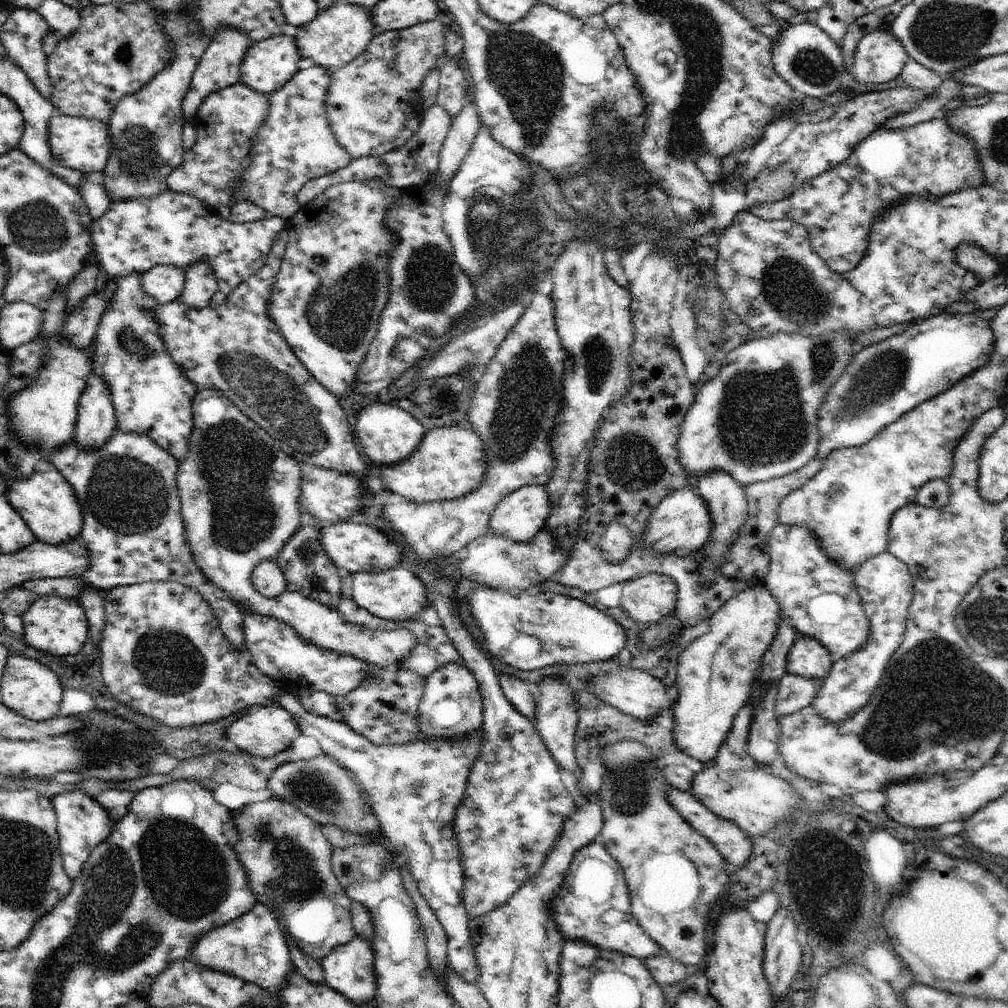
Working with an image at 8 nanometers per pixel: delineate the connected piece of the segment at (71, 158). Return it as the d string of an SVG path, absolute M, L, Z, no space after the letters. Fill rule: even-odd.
M61 115L49 121L49 146L52 155L67 168L89 173L103 173L110 157L109 126L97 119Z

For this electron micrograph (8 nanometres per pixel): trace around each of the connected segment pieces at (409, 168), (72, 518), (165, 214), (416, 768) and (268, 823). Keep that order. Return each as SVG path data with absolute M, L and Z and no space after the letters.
M433 105L426 110L416 133L404 146L381 156L352 159L345 168L306 182L297 195L299 206L301 208L306 207L330 186L351 181L367 182L378 179L388 187L396 187L402 190L425 184L439 168L440 150L448 132L451 130L452 124L453 119L450 114L442 106Z
M58 470L34 472L21 481L6 479L5 496L10 505L20 514L37 541L50 545L65 544L79 537L83 515L72 486Z
M167 189L156 197L113 201L99 220L93 220L91 238L98 264L113 278L128 277L130 274L142 275L163 265L187 271L192 264L202 260L215 275L218 291L228 297L242 282L260 271L276 236L287 226L286 220L273 215L252 223L232 223L218 209L204 205L198 198Z
M280 691L273 699L281 708L292 714L302 735L310 736L322 747L326 755L342 763L351 772L366 792L366 802L380 822L380 832L395 851L395 862L400 867L408 866L420 895L434 910L436 919L444 928L447 937L447 964L462 981L474 985L479 976L479 967L468 931L469 917L464 909L461 895L464 876L460 861L460 850L454 831L456 808L464 799L465 787L471 765L478 759L481 746L481 730L454 741L412 741L404 745L376 745L368 738L358 735L346 723L334 722L328 717L310 714L300 705L300 698L287 691Z
M276 797L248 804L232 814L237 831L233 852L247 873L249 888L257 903L268 906L277 918L277 924L282 922L283 928L286 920L308 902L330 900L336 906L332 912L338 922L332 926L332 940L324 940L324 944L318 946L308 946L306 955L320 962L334 948L348 943L356 935L349 912L352 900L344 893L332 872L331 857L334 849L322 834L323 822L313 820L297 805Z

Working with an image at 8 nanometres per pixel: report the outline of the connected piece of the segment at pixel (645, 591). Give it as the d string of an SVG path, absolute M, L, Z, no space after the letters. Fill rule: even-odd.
M652 572L625 583L621 590L621 609L640 625L664 620L674 612L677 587L671 577Z

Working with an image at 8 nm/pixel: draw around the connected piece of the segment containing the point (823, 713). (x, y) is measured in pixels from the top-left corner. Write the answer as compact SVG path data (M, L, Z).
M887 551L865 561L855 574L855 586L866 617L870 620L871 636L864 649L850 657L842 657L833 664L831 674L808 706L808 711L818 714L826 723L845 722L872 700L892 654L900 647L906 631L908 608L914 597L912 576L897 557Z

